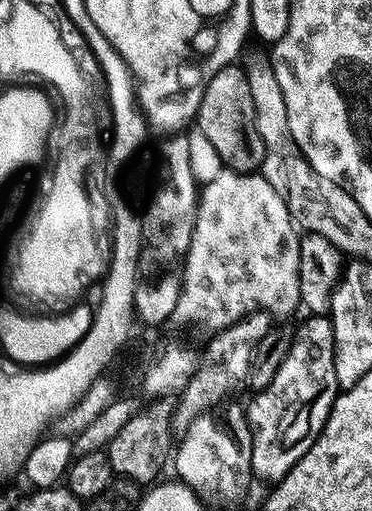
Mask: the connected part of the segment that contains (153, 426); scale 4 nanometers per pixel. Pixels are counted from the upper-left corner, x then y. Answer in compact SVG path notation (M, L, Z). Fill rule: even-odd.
M157 397L154 403L149 403L145 408L134 410L132 417L115 433L115 437L107 446L107 454L113 466L114 476L130 479L138 485L149 485L158 478L157 474L165 467L165 462L170 462L171 424L173 421L174 400L169 397Z

